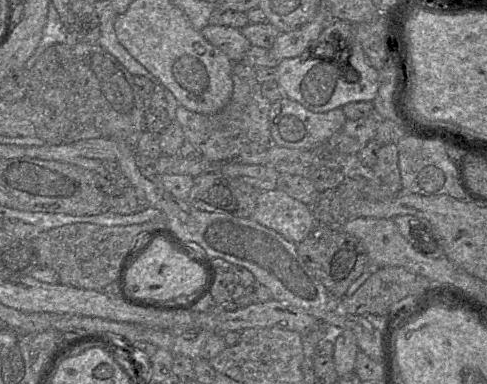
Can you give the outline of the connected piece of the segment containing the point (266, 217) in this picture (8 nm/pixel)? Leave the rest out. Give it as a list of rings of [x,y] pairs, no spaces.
[[[279,189],[260,192],[250,218],[295,244],[316,228],[309,206]]]

